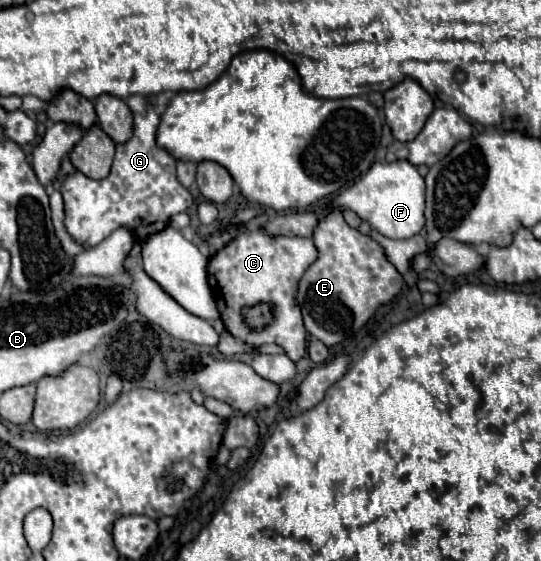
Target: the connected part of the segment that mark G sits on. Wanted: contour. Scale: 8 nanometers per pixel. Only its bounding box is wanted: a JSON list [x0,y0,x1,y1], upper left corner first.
[62,108,192,246]

